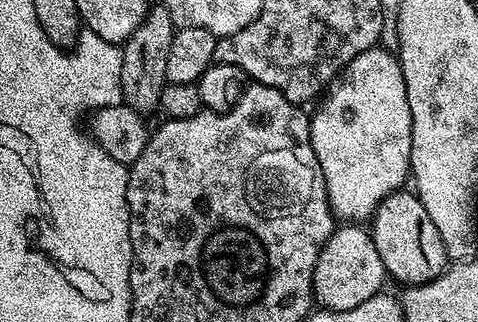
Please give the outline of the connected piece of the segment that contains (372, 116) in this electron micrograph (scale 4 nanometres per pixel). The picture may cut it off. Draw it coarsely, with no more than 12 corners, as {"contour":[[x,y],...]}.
{"contour":[[358,53],[310,115],[333,216],[412,170],[399,58]]}

